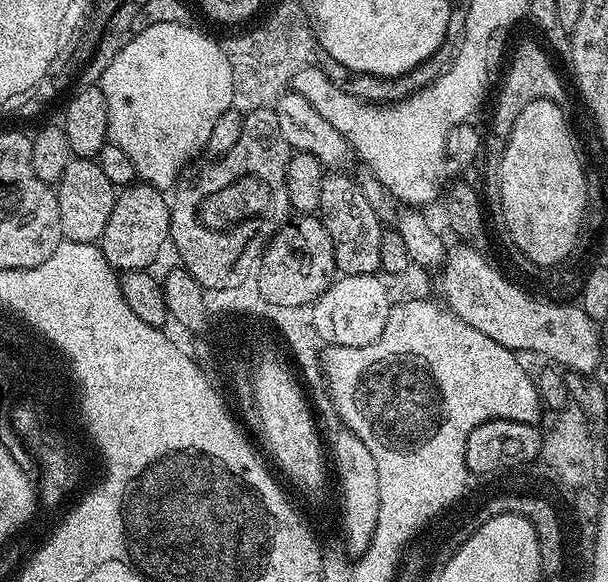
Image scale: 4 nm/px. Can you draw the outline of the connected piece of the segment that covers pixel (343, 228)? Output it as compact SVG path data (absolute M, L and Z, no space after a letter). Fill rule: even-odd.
M327 174L324 185L320 189L320 205L316 212L317 218L322 220L324 229L328 229L328 237L332 237L332 249L334 250L334 265L342 275L378 275L380 271L380 237L384 230L384 224L378 220L370 199L358 188L354 179L346 175Z

